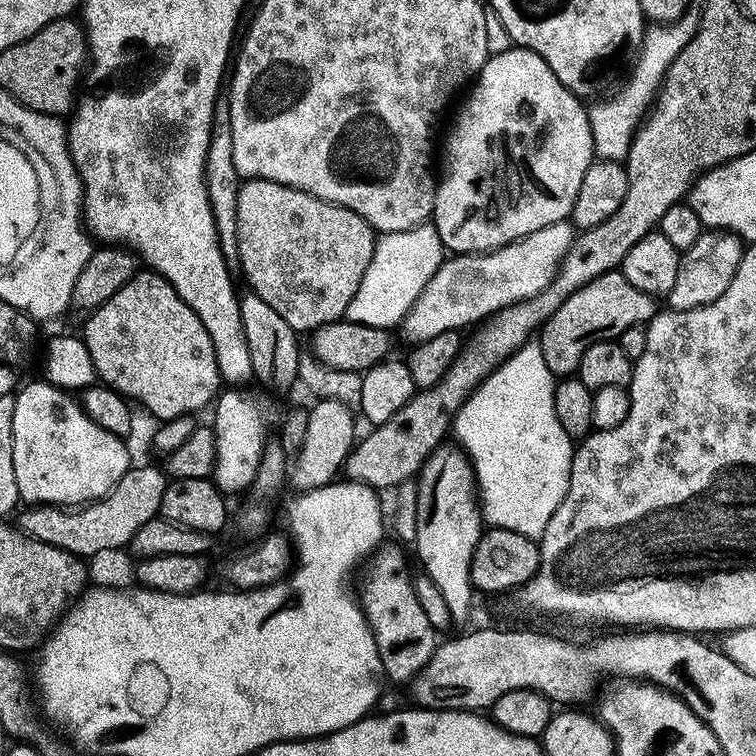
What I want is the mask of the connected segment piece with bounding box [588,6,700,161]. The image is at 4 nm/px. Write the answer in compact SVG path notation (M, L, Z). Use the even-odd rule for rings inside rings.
M692 6L671 24L649 27L644 33L644 45L641 46L627 73L628 81L624 85L621 83L615 89L617 92L609 100L588 108L592 150L599 159L623 161L627 157L632 135L635 134L645 119L646 113L651 109L656 93L660 91L660 83L664 81L664 76L668 72L668 67L674 62L674 58L678 58L686 42L694 38L698 25L700 25L700 8Z

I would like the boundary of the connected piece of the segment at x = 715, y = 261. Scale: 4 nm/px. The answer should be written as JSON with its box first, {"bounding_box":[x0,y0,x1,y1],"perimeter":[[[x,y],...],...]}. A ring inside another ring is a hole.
{"bounding_box":[666,230,744,312],"perimeter":[[[705,230],[698,242],[694,242],[694,246],[690,246],[690,250],[681,255],[678,279],[674,282],[674,290],[670,290],[666,297],[667,307],[673,312],[694,310],[714,302],[714,298],[722,298],[722,294],[726,294],[726,286],[730,286],[738,270],[740,259],[744,257],[744,249],[740,237],[731,232]]]}

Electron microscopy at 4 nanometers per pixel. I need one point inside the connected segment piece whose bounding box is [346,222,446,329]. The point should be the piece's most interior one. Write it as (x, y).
(402, 263)

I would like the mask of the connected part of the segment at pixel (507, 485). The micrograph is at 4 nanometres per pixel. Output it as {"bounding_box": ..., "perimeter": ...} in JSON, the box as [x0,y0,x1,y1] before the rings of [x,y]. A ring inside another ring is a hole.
{"bounding_box":[451,342,574,538],"perimeter":[[[529,342],[524,344],[513,352],[507,360],[501,360],[492,373],[482,381],[480,385],[472,391],[466,398],[464,405],[459,408],[452,422],[451,431],[456,432],[455,443],[468,453],[468,459],[472,461],[472,471],[476,473],[476,487],[478,489],[478,507],[482,513],[482,520],[485,525],[493,528],[505,528],[514,530],[523,536],[539,538],[543,536],[546,530],[546,522],[558,510],[558,506],[564,500],[564,495],[570,482],[570,470],[572,469],[572,454],[574,451],[574,442],[562,430],[562,425],[558,423],[558,414],[554,414],[554,390],[556,389],[556,380],[552,375],[550,366],[546,366],[546,358],[542,358],[542,350],[539,343]]]}

